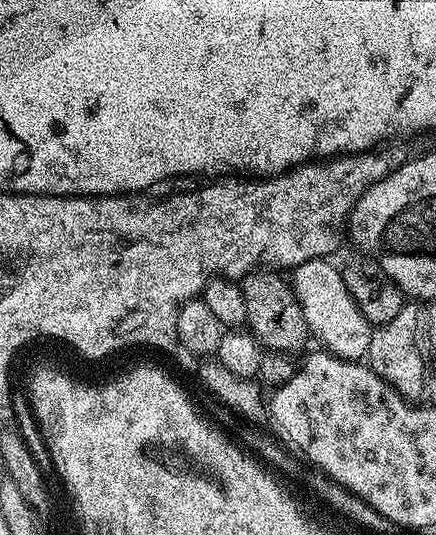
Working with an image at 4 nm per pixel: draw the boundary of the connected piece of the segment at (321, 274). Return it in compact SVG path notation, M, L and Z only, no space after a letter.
M316 258L307 260L307 264L296 266L291 274L293 294L303 308L303 316L309 326L310 335L316 341L318 338L328 353L339 358L361 360L368 355L374 327L369 325L369 321L355 304L345 283L346 275L340 274L331 263L332 261Z

